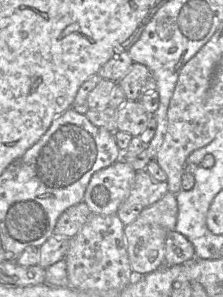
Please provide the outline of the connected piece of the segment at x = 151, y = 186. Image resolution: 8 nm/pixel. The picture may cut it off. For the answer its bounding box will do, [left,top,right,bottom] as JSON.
[116,171,168,225]

